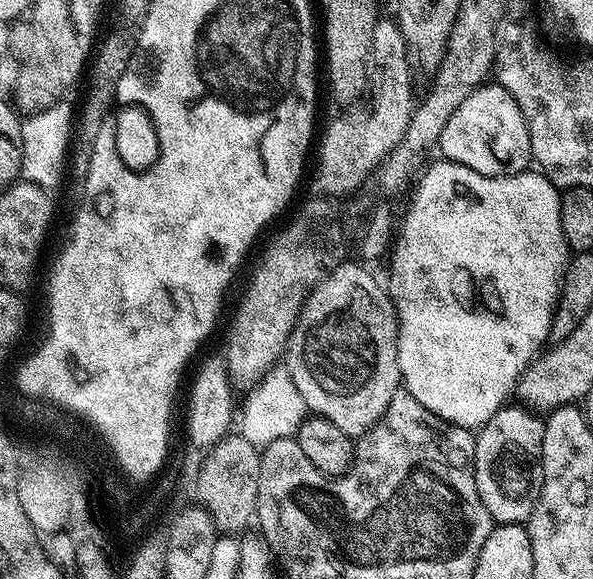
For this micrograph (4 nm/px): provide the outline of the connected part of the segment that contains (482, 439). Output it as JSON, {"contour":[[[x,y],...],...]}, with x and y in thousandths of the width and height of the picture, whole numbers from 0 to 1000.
{"contour":[[[852,699],[825,727],[806,739],[801,751],[801,829],[804,851],[811,851],[811,865],[818,879],[825,879],[830,898],[836,905],[880,903],[887,905],[889,895],[909,864],[916,819],[912,817],[912,762],[916,760],[917,725],[901,708],[887,701],[862,703]]]}

